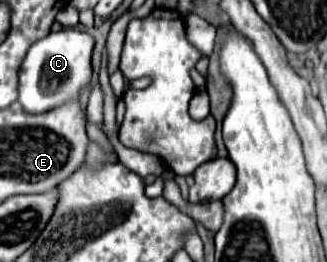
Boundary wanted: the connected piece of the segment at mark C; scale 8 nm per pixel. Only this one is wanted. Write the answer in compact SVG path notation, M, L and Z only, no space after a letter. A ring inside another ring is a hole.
M61 29L33 43L19 71L19 103L23 109L29 113L45 113L77 99L91 83L93 47L95 39L77 29Z

